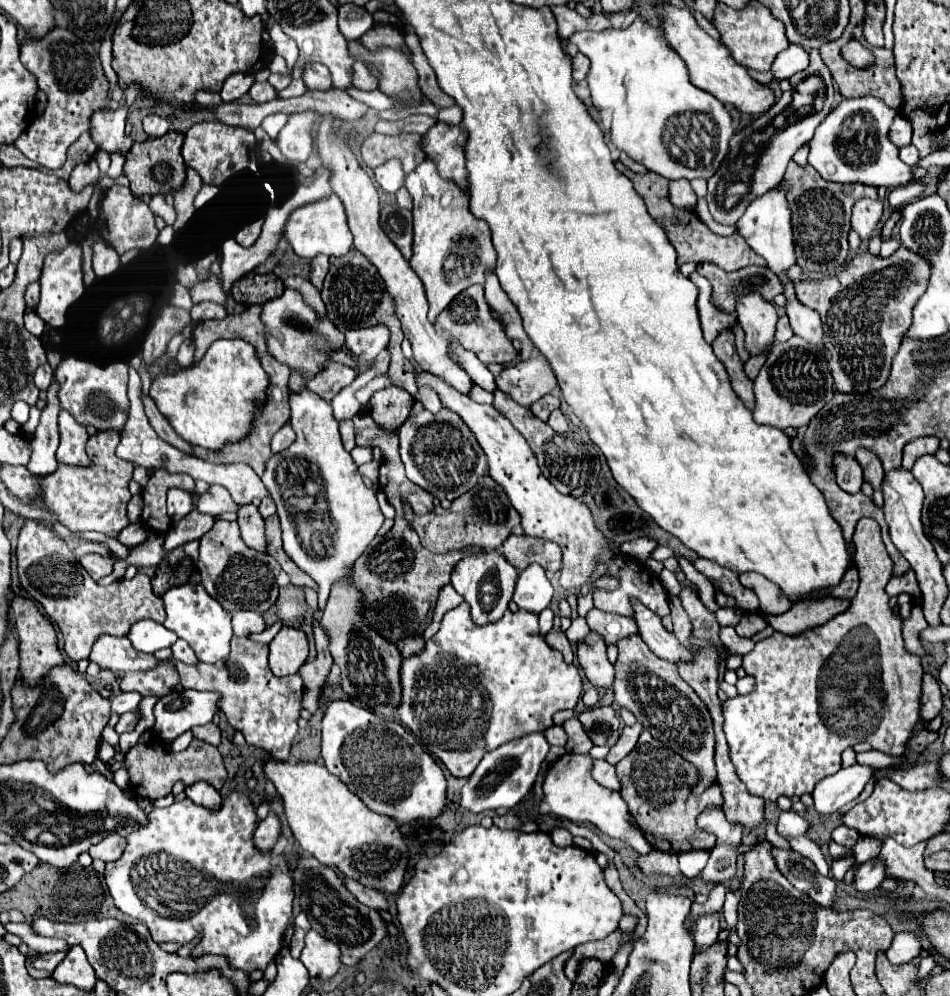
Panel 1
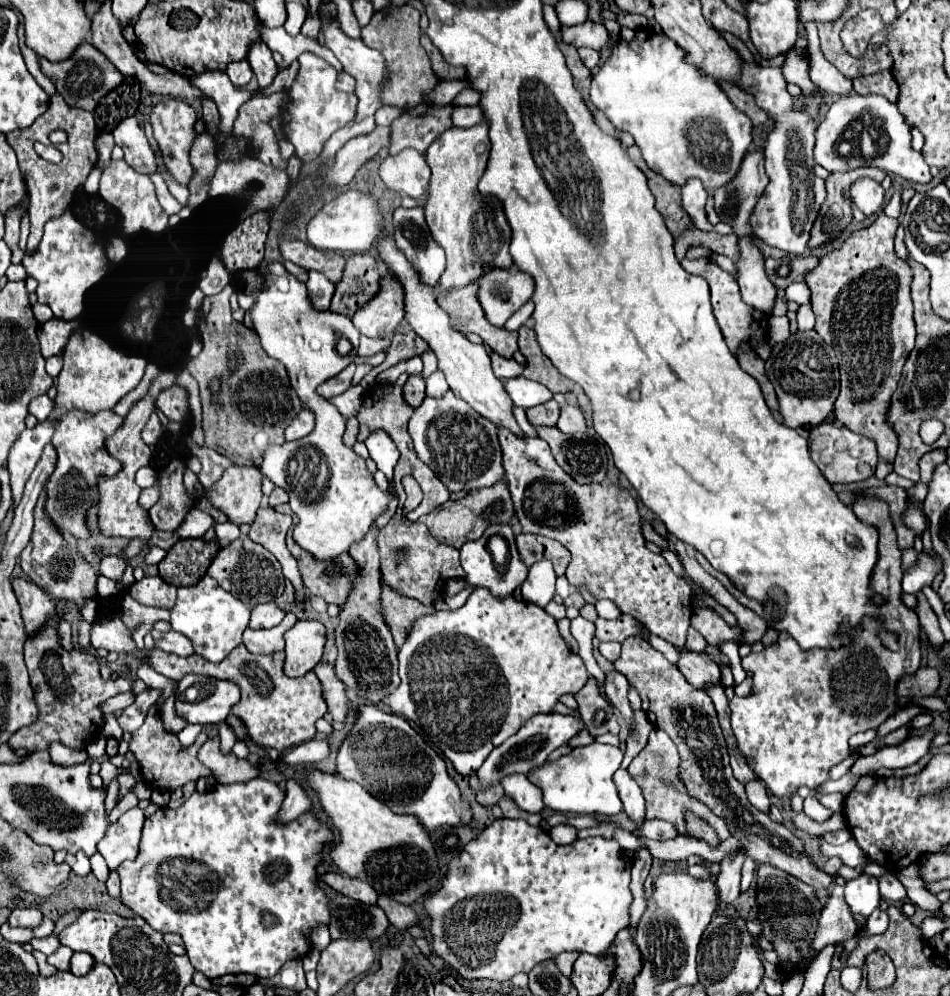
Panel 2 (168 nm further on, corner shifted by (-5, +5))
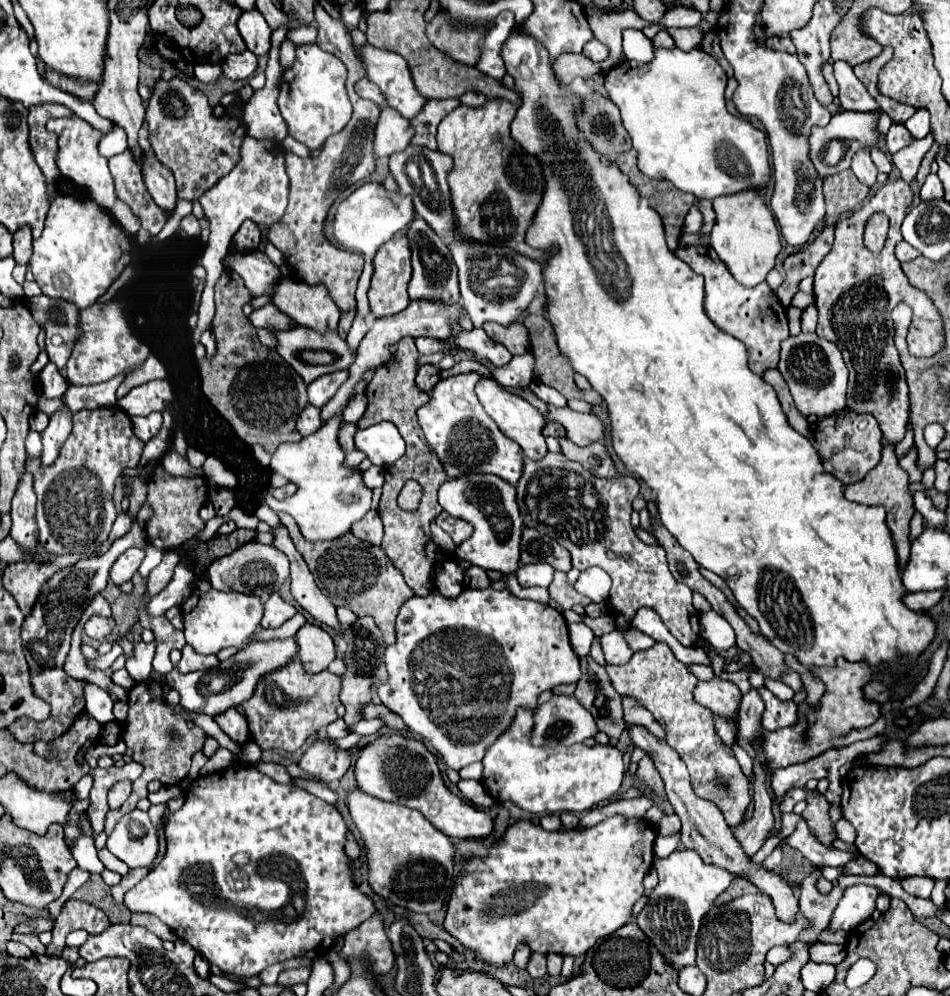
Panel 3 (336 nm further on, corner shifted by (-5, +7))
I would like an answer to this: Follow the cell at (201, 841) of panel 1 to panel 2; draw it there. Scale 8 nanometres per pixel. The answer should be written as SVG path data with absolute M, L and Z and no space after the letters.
M253 778L251 782L235 782L235 784L215 784L211 790L205 794L193 792L193 796L177 810L171 808L159 808L155 814L145 818L143 824L143 834L141 834L141 844L139 844L139 858L123 862L117 872L121 876L121 902L129 906L135 914L147 920L151 928L155 928L161 934L175 932L183 938L183 944L187 948L187 956L191 964L203 972L207 978L215 980L225 974L255 974L259 978L273 978L287 960L293 958L303 958L311 950L311 940L309 934L317 924L329 924L329 900L325 892L321 892L315 884L317 872L315 866L321 862L321 852L323 844L331 840L331 830L317 822L313 814L301 814L297 820L289 824L275 824L279 806L283 802L283 790L279 790L277 784L261 778Z

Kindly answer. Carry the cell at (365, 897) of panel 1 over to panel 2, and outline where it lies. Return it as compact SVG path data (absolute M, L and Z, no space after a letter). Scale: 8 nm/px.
M379 896L377 904L383 908L383 912L387 914L389 922L391 922L397 930L405 930L407 926L411 926L411 924L417 922L415 912L413 912L409 906L405 906L405 904L399 904L399 902L395 902L395 900L387 898L387 896Z

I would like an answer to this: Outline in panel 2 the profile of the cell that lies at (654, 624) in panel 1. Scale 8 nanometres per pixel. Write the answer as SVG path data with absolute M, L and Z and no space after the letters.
M693 650L679 652L677 668L697 688L705 688L705 684L719 682L719 678L721 678L719 666L715 662L711 662L705 652L693 652Z

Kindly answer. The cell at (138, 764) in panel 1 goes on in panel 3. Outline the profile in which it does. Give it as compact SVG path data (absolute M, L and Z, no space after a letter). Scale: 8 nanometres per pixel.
M147 682L135 684L129 690L127 702L129 702L129 712L127 712L121 738L133 750L133 760L143 766L143 774L132 783L132 792L127 801L117 810L109 810L107 822L105 822L107 836L113 832L119 818L135 810L139 800L147 797L147 786L151 780L159 780L165 786L179 784L189 772L193 754L199 752L207 740L207 734L199 726L191 724L185 716L175 712L163 698L153 698Z

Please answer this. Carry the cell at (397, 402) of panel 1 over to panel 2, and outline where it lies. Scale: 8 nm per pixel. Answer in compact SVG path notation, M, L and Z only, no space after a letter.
M409 376L403 386L403 398L411 408L417 408L425 400L425 380L421 376Z

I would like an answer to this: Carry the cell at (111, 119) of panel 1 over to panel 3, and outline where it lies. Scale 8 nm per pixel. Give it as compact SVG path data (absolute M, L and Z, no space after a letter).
M145 156L143 180L145 180L145 186L151 192L153 200L165 210L167 218L171 218L175 212L177 200L179 200L177 188L175 188L175 178L171 176L171 172L159 160Z

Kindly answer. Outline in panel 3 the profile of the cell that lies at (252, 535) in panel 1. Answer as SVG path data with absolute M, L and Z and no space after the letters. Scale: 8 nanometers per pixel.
M279 526L273 530L275 534L275 548L279 548L281 552L287 554L289 564L291 564L291 594L293 598L299 602L299 606L303 606L317 622L339 630L341 624L337 620L337 608L331 604L331 600L317 588L313 574L309 572L303 556L297 552L297 548L293 546L287 528Z

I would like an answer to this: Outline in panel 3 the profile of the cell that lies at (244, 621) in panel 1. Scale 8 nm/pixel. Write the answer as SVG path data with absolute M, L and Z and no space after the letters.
M277 592L269 596L269 600L265 602L265 616L261 620L263 628L279 628L283 622L287 622L289 618L293 618L297 614L297 610L287 604Z

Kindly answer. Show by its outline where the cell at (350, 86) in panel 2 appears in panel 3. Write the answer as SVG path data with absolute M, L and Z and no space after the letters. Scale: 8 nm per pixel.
M361 78L361 80L355 84L355 92L359 92L359 96L361 96L361 98L373 100L375 104L379 104L379 106L385 106L383 92L379 92L379 86L371 84L371 80L367 80L367 78Z

